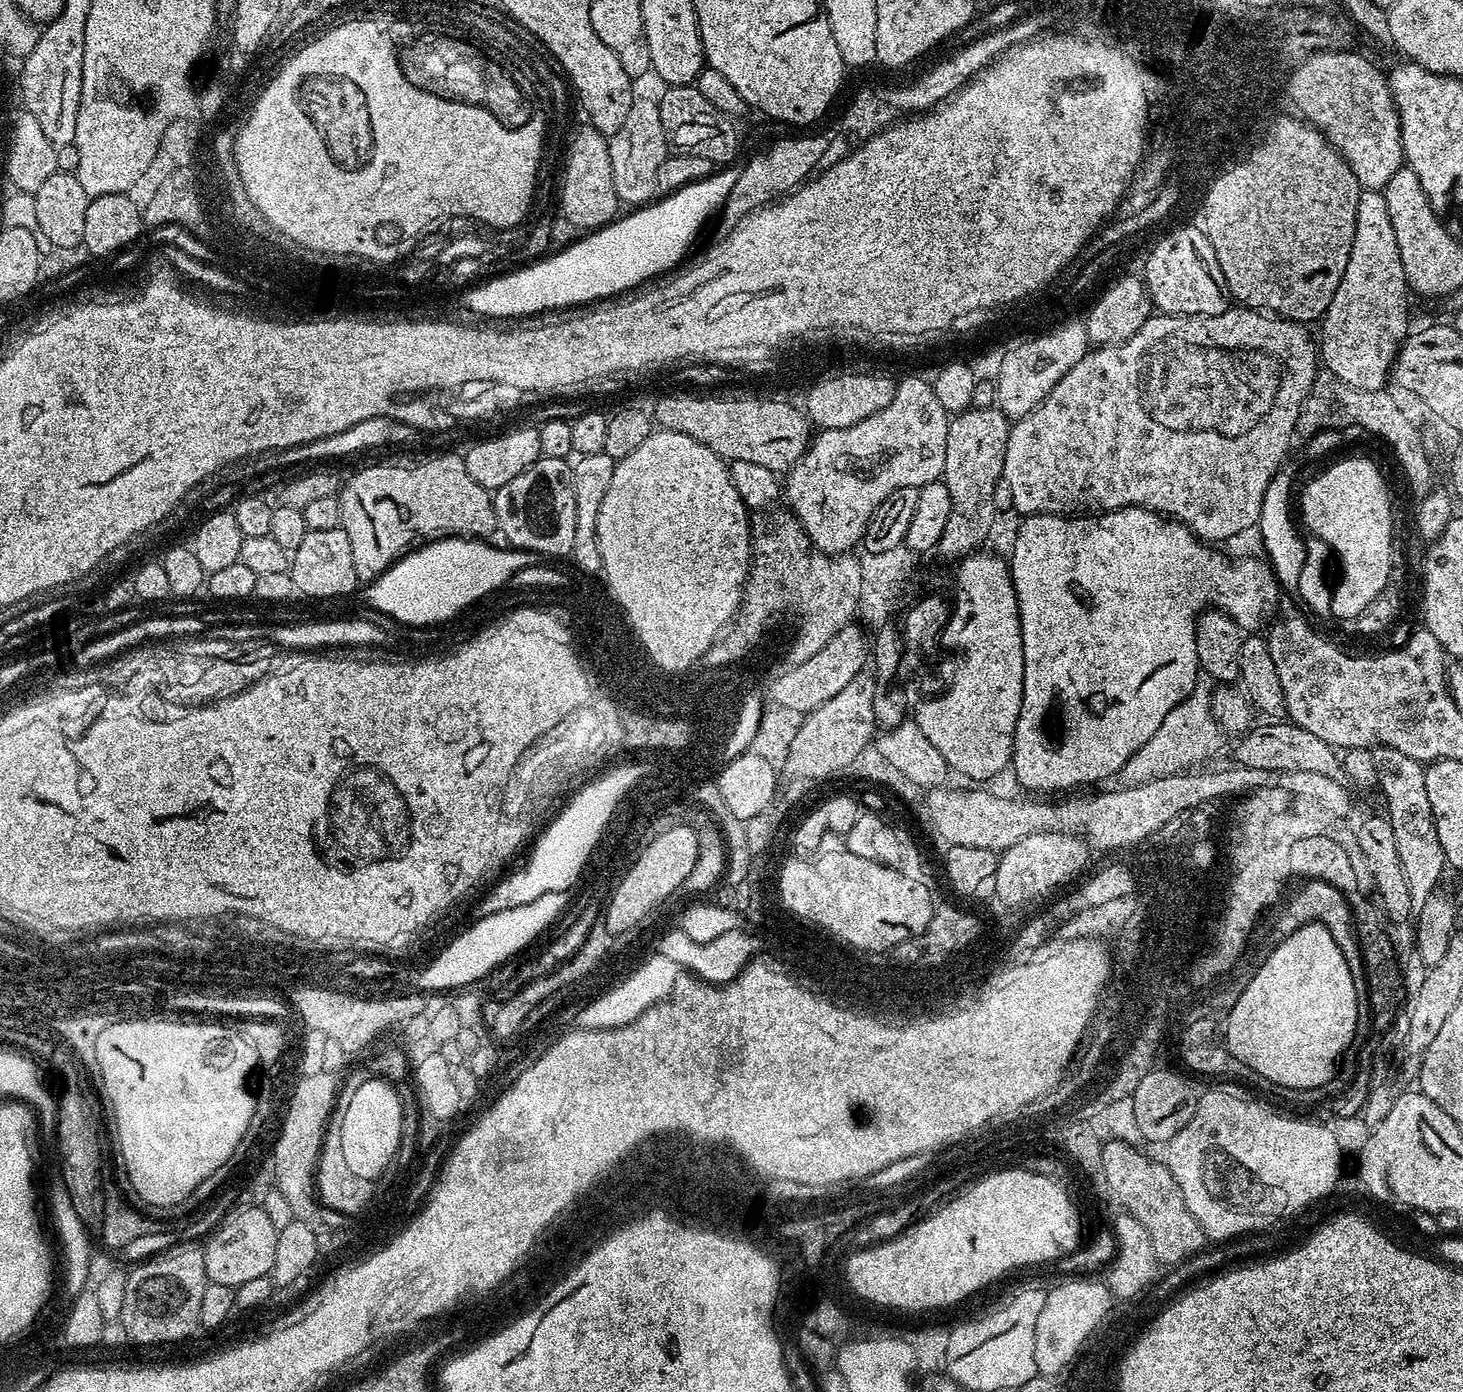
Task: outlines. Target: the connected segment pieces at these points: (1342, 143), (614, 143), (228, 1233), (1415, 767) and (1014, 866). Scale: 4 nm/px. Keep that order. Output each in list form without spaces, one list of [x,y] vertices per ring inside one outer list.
[[[1349,50],[1345,56],[1312,60],[1308,68],[1296,75],[1295,83],[1292,83],[1292,93],[1308,113],[1308,120],[1320,124],[1320,127],[1328,131],[1328,143],[1344,157],[1350,170],[1354,170],[1361,189],[1382,190],[1405,163],[1400,137],[1400,114],[1396,110],[1389,77],[1385,73],[1383,76],[1366,57],[1359,56],[1356,50]]]
[[[648,96],[633,99],[630,106],[630,114],[626,114],[626,122],[622,122],[618,129],[608,140],[610,150],[610,170],[614,174],[614,184],[620,184],[620,180],[632,180],[632,184],[640,184],[640,196],[648,201],[657,195],[656,179],[658,178],[658,166],[662,166],[664,159],[670,154],[670,145],[666,138],[666,130],[662,130],[660,121],[660,105],[655,99]]]
[[[235,1206],[229,1209],[224,1219],[211,1231],[206,1242],[208,1244],[203,1245],[203,1250],[209,1281],[238,1289],[244,1282],[253,1281],[254,1278],[262,1278],[271,1273],[274,1266],[274,1250],[278,1246],[278,1230],[274,1226],[274,1222],[270,1222],[270,1218],[262,1206]]]
[[[1375,747],[1371,749],[1378,774],[1378,792],[1384,795],[1388,807],[1386,818],[1394,830],[1394,842],[1398,846],[1398,858],[1402,862],[1402,874],[1406,874],[1406,886],[1410,889],[1410,906],[1416,910],[1432,892],[1437,891],[1440,875],[1446,869],[1442,842],[1438,842],[1438,830],[1434,822],[1434,810],[1430,810],[1430,794],[1426,794],[1426,768],[1401,751]]]
[[[1038,832],[1014,842],[999,853],[994,877],[996,896],[1008,908],[1016,908],[1027,900],[1036,900],[1051,888],[1072,880],[1084,868],[1090,848],[1079,835],[1059,832]]]

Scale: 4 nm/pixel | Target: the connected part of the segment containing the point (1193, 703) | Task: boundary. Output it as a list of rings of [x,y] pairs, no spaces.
[[[1197,679],[1196,688],[1170,714],[1166,714],[1162,726],[1154,730],[1150,742],[1142,746],[1122,766],[1118,780],[1123,787],[1133,788],[1163,776],[1169,776],[1173,768],[1191,763],[1211,761],[1211,756],[1220,748],[1222,727],[1213,712],[1214,688],[1207,679]]]

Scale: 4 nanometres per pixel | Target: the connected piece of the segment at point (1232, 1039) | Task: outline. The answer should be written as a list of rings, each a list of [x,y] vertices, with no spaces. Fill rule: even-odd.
[[[1309,926],[1299,928],[1296,932],[1291,932],[1289,936],[1283,937],[1279,941],[1281,944],[1269,954],[1264,960],[1264,965],[1251,974],[1248,985],[1245,986],[1245,992],[1238,1002],[1226,1015],[1226,1043],[1227,1048],[1250,1070],[1254,1070],[1262,1078],[1274,1082],[1281,1089],[1290,1088],[1314,1088],[1319,1089],[1320,1084],[1327,1080],[1331,1081],[1338,1071],[1338,1061],[1343,1057],[1344,1051],[1348,1049],[1350,1038],[1354,1038],[1355,1023],[1358,1022],[1358,998],[1354,998],[1354,982],[1350,978],[1350,966],[1346,966],[1346,958],[1342,958],[1342,950],[1338,950],[1334,938],[1331,936],[1331,930],[1328,926]]]

